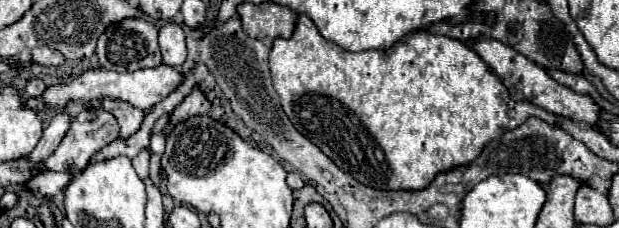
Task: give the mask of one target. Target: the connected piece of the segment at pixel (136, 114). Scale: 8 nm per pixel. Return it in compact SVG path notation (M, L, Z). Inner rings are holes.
M103 99L101 103L103 103L103 109L111 111L111 113L117 117L119 127L121 127L119 139L129 139L133 133L139 131L145 111L139 111L137 107L133 107L133 105L129 105L129 103L123 103L123 101Z

